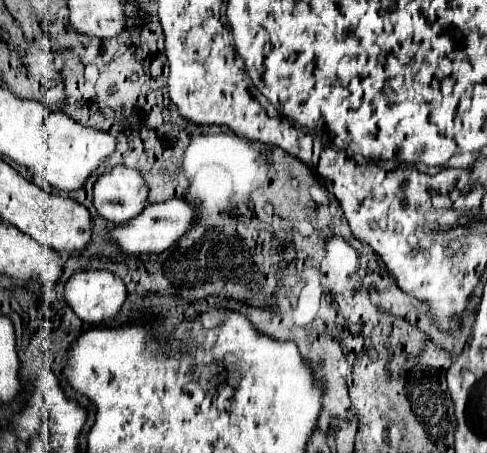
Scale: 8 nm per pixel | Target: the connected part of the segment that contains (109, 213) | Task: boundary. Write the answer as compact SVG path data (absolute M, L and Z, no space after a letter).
M117 165L97 177L93 185L93 209L109 223L125 223L139 215L147 201L147 187L137 169Z

